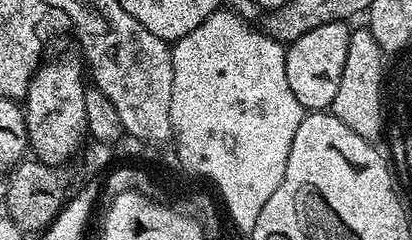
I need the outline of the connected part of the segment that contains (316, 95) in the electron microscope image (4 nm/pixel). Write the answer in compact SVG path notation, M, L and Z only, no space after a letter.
M333 21L324 23L324 27L315 27L286 45L288 87L292 87L292 95L296 95L303 110L326 111L333 106L340 87L340 75L344 75L344 59L348 56L351 32L347 22Z

